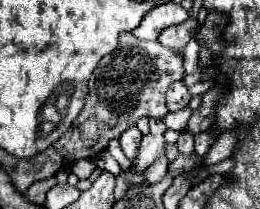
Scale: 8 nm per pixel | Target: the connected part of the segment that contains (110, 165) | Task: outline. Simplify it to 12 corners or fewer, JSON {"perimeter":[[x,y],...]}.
{"perimeter":[[99,153],[97,167],[113,175],[121,173],[119,163],[107,153]]}

